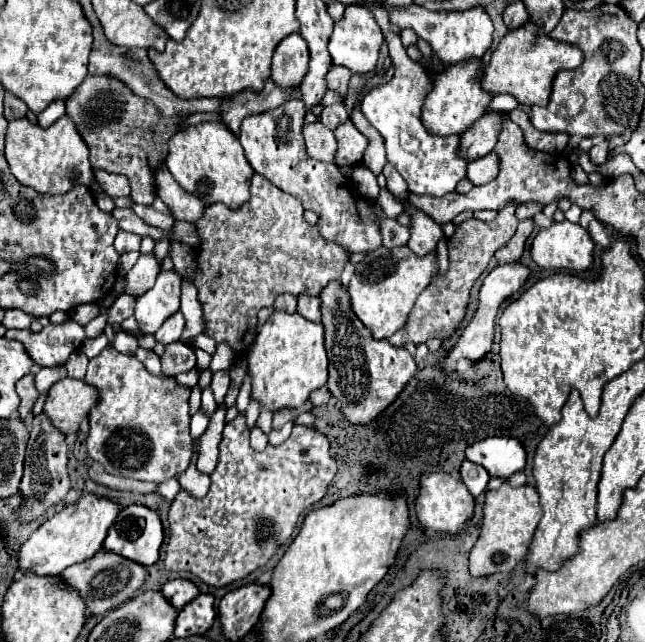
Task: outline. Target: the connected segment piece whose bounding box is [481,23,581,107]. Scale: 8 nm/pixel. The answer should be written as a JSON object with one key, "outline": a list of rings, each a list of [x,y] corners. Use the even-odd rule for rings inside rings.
{"outline":[[[525,23],[523,27],[509,31],[497,45],[481,77],[481,89],[491,95],[509,93],[527,107],[545,107],[545,103],[549,103],[549,87],[553,83],[553,75],[561,69],[573,69],[579,65],[581,51],[577,51],[577,47],[557,43],[549,35],[537,37],[533,35],[533,23]]]}

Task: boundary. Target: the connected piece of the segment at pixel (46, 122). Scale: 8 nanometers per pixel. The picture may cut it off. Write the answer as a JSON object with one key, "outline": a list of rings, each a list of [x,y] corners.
{"outline":[[[53,101],[41,115],[39,115],[39,125],[41,127],[51,127],[59,117],[65,115],[65,101]]]}

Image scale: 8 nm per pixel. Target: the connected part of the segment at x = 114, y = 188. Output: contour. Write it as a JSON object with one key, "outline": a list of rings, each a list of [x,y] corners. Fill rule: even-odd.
{"outline":[[[95,169],[95,181],[101,185],[101,189],[109,197],[127,197],[129,195],[129,183],[123,175],[105,173],[101,169]]]}

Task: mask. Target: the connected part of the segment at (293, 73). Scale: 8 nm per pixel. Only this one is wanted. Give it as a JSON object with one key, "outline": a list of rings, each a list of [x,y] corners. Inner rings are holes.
{"outline":[[[293,33],[283,39],[273,55],[271,79],[281,89],[293,89],[301,83],[307,65],[309,65],[309,49],[305,47],[305,39]]]}

